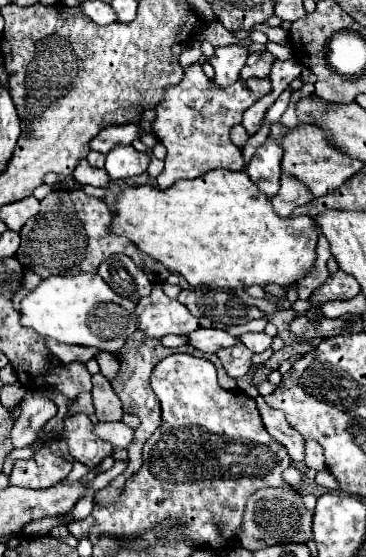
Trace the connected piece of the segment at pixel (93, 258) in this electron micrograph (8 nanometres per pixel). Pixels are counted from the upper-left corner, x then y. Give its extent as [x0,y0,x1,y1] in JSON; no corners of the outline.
[16,189,170,285]

